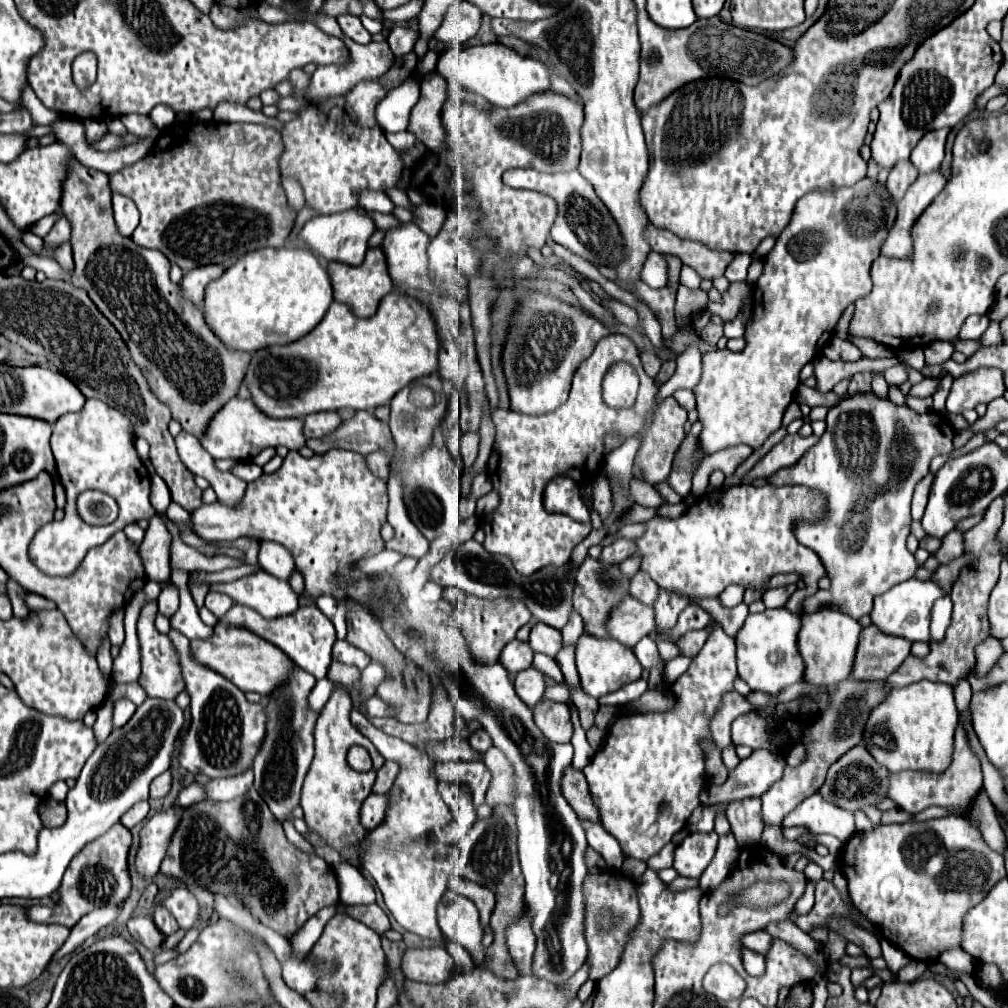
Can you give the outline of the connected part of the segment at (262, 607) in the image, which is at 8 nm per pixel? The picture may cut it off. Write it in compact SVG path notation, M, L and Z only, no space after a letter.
M259 570L259 572L255 572L255 574L243 576L243 578L232 582L211 584L210 591L223 592L223 594L231 596L233 602L243 604L243 606L249 606L249 608L253 608L255 612L259 612L259 614L265 616L265 618L289 616L289 614L293 614L293 612L299 608L299 604L297 604L299 596L291 590L289 582L277 580L275 576L269 576L265 570Z

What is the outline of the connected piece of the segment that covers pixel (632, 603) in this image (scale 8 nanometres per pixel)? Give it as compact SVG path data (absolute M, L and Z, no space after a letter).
M625 596L625 600L611 610L605 628L609 638L633 648L637 640L655 630L653 610L645 608L639 600L633 600L633 596Z

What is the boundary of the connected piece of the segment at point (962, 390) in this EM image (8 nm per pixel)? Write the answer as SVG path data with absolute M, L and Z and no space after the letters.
M977 370L965 378L953 380L951 392L947 396L947 412L961 414L963 410L975 408L977 404L989 404L991 400L1003 396L1005 384L997 370Z

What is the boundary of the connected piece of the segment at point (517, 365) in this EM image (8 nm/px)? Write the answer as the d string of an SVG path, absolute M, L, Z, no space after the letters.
M541 294L523 298L523 304L513 318L509 342L503 352L503 370L509 384L511 410L545 414L547 410L559 408L567 400L575 370L607 334L609 330L599 320L585 316L561 300Z

